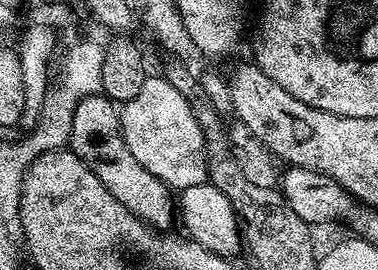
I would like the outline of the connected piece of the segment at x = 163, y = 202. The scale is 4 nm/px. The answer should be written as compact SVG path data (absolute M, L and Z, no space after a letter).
M94 93L90 97L80 99L76 111L72 115L72 131L70 132L71 153L76 154L82 162L108 187L108 192L117 202L141 219L146 225L170 227L176 221L176 197L169 185L166 185L152 171L144 171L132 151L128 151L128 143L124 143L122 129L118 125L120 109L115 102L102 93Z

